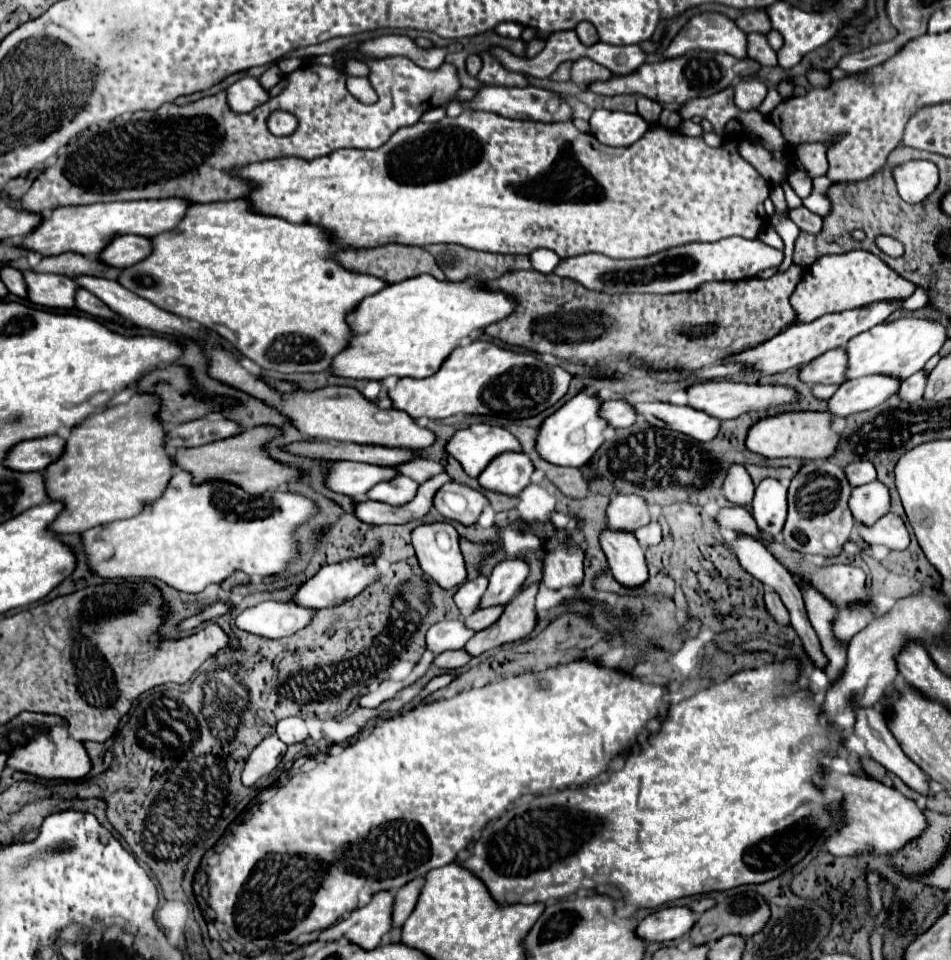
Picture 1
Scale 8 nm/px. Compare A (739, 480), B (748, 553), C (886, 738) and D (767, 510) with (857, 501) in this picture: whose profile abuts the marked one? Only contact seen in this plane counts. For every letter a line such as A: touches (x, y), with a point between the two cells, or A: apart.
A: apart
B: apart
C: apart
D: apart

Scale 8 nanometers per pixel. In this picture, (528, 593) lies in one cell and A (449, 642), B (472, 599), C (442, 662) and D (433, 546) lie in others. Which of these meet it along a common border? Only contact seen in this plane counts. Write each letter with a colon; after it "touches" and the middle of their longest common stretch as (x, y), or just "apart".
A: touches (469, 640)
B: apart
C: touches (467, 653)
D: apart

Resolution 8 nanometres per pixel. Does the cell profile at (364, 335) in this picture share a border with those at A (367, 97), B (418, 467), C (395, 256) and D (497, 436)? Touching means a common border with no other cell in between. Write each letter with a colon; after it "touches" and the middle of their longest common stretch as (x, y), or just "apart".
A: apart
B: apart
C: touches (418, 275)
D: apart

